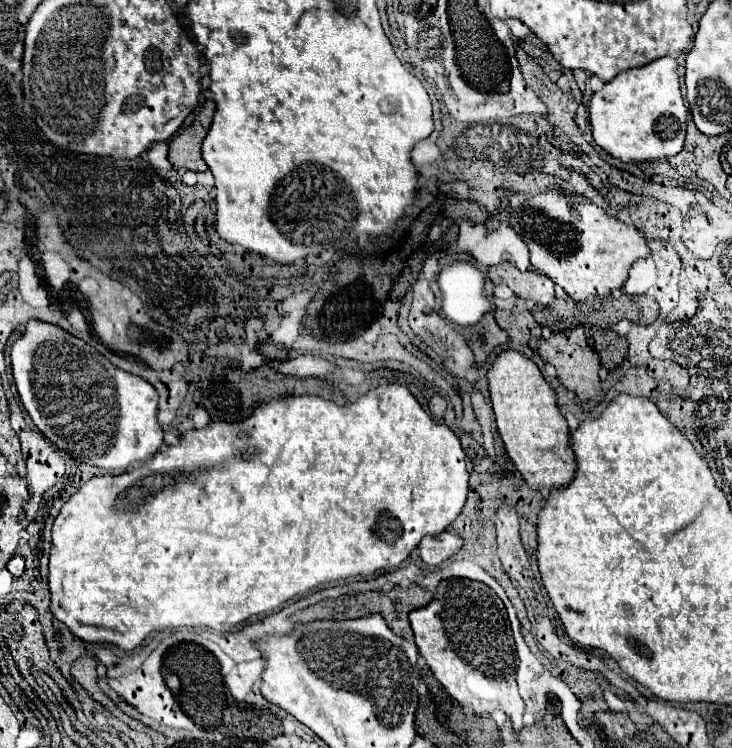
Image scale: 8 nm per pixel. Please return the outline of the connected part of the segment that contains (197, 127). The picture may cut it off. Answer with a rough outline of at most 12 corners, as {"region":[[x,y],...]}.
{"region":[[215,102],[199,108],[193,124],[169,140],[175,168],[207,170],[201,142],[209,132]]}

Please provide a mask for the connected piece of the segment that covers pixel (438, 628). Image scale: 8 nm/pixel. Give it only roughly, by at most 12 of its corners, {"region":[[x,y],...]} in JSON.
{"region":[[443,580],[409,620],[433,676],[523,728],[515,640],[491,588]]}

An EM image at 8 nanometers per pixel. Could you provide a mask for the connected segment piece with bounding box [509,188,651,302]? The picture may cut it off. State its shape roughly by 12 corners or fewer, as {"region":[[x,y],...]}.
{"region":[[551,188],[511,212],[533,270],[575,302],[651,254],[635,226]]}

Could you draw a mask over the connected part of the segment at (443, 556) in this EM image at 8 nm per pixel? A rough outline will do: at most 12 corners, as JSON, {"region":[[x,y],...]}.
{"region":[[453,532],[421,540],[421,560],[439,566],[455,556],[463,538]]}

